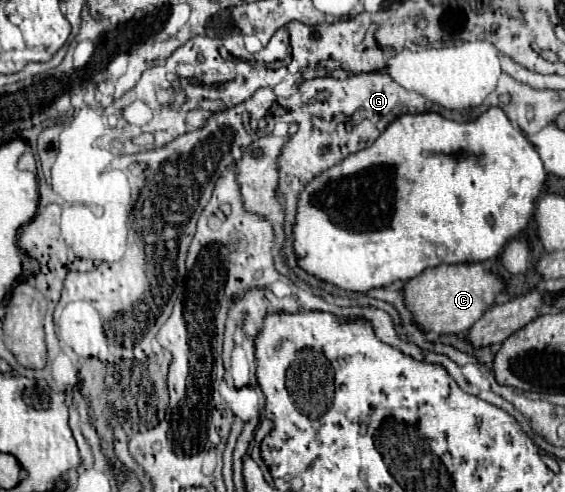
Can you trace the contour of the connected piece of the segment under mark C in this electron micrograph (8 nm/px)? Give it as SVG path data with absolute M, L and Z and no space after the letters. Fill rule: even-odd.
M481 263L439 265L435 269L425 269L417 277L409 279L403 285L403 301L411 311L415 325L425 333L465 333L483 315L483 311L493 305L503 287L503 279L485 271Z

